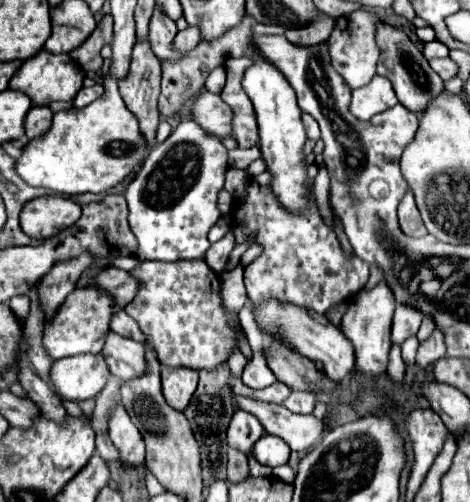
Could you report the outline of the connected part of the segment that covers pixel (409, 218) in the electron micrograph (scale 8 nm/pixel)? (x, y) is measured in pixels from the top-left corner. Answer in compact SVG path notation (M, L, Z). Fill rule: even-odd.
M406 192L404 200L400 202L398 206L398 224L402 228L402 232L406 236L412 236L412 238L420 238L420 236L426 236L428 230L424 228L422 224L422 218L420 218L420 212L414 204L414 196L412 192Z

